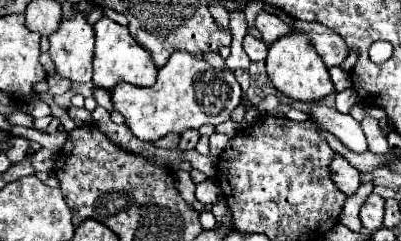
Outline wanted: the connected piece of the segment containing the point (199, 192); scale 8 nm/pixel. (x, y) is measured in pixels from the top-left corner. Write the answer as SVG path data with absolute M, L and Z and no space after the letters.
M207 179L207 181L203 181L203 183L197 185L195 197L197 197L197 201L201 201L203 205L215 205L215 203L219 203L219 199L221 199L221 187L219 187L217 181Z

